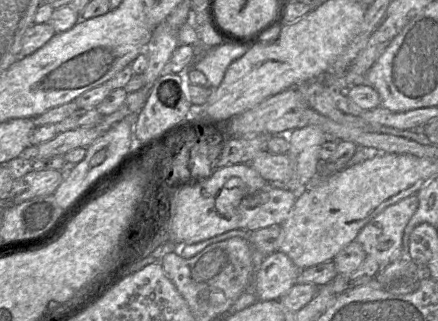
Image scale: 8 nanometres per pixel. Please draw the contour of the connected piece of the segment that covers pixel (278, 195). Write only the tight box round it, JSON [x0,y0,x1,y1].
[240,184,298,231]

